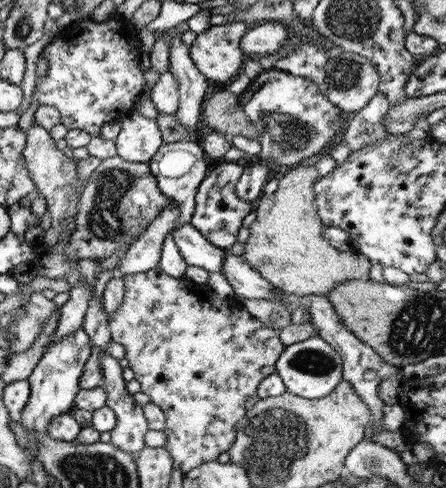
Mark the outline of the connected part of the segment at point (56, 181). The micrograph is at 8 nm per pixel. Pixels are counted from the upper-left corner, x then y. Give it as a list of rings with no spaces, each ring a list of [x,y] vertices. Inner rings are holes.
[[[34,120],[25,132],[25,145],[23,145],[21,156],[25,161],[25,168],[29,172],[29,178],[35,184],[36,194],[45,199],[46,206],[49,208],[50,226],[57,226],[63,216],[71,216],[74,222],[76,204],[80,195],[79,192],[75,191],[77,160],[69,160],[62,152],[57,150],[48,131],[35,124]]]

